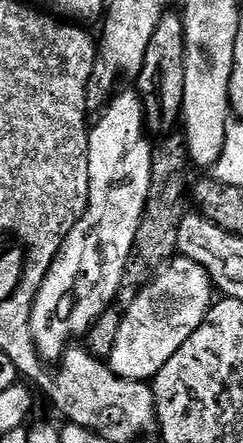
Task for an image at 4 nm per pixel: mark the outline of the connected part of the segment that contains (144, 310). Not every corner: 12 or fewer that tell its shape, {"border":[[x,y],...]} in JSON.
{"border":[[179,254],[123,309],[116,376],[151,381],[202,326],[214,285]]}

